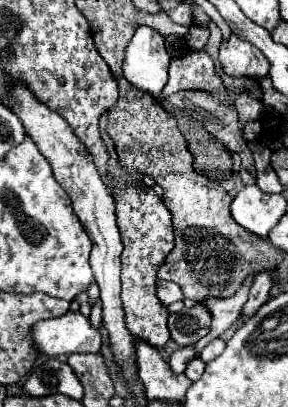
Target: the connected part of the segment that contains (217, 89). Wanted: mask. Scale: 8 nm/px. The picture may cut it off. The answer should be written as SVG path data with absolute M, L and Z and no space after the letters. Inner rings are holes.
M189 51L185 57L179 57L169 67L169 81L159 95L159 101L167 99L171 93L181 89L203 89L213 93L217 101L229 101L219 75L215 73L213 61L203 51Z

